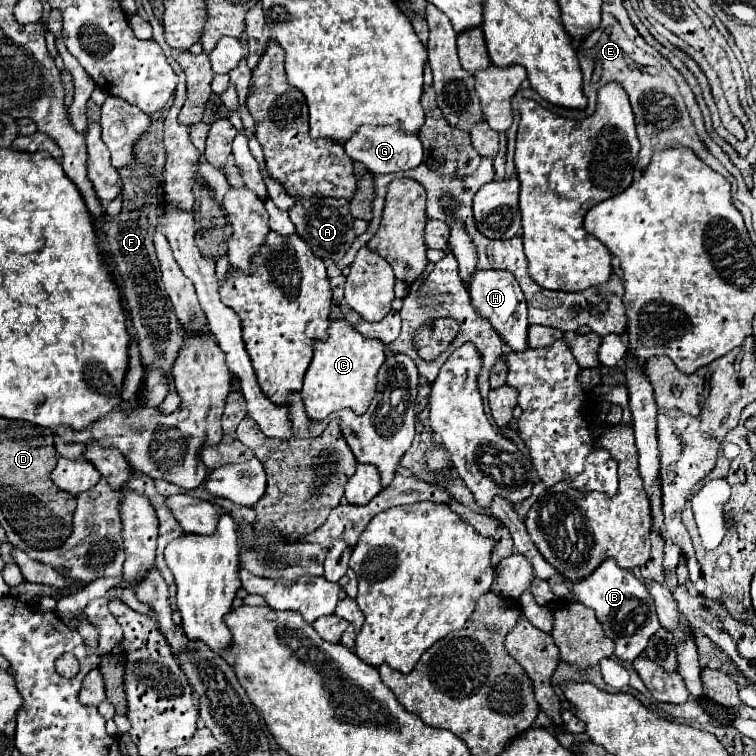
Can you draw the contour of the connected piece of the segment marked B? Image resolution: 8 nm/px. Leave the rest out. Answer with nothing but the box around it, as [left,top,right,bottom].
[564,559,660,663]

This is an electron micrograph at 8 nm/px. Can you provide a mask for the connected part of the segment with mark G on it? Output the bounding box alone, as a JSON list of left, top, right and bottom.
[346,127,424,173]

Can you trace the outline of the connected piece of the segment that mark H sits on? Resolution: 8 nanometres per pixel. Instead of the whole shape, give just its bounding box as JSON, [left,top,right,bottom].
[468,269,528,353]

